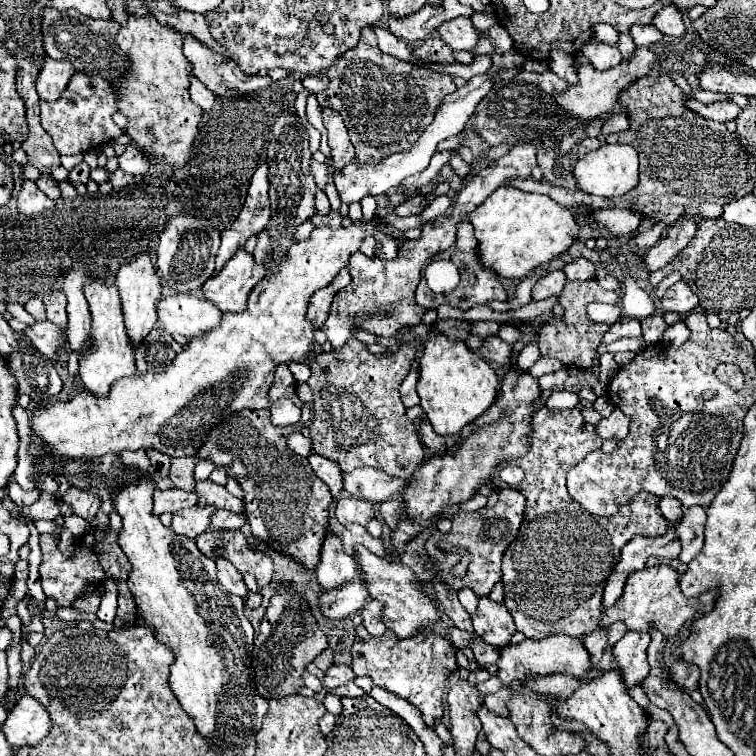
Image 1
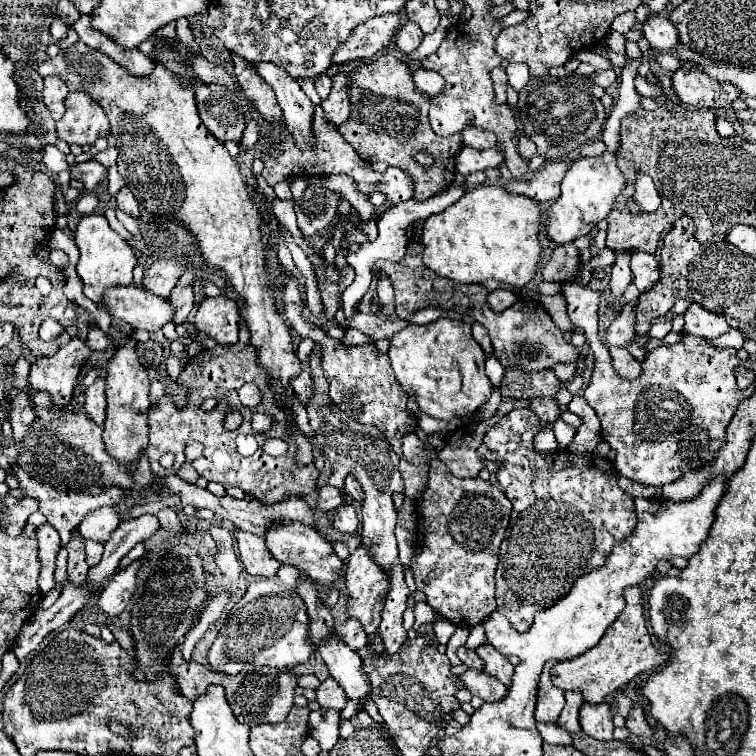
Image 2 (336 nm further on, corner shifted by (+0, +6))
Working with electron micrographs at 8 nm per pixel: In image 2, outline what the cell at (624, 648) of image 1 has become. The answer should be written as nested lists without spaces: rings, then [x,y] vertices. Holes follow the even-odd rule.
[[[582,705],[580,709],[580,727],[586,735],[596,741],[610,741],[612,739],[612,705]]]

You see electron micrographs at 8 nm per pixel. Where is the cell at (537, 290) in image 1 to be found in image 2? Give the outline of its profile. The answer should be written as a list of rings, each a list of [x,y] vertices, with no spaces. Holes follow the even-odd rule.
[[[498,289],[498,291],[492,291],[488,297],[486,297],[486,303],[490,305],[490,309],[494,313],[502,313],[504,309],[508,309],[514,301],[518,301],[518,297],[508,291],[508,289]]]

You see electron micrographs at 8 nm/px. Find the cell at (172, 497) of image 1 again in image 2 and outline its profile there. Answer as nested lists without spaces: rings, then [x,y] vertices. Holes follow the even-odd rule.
[[[10,463],[10,471],[16,475],[16,479],[18,479],[18,489],[22,491],[22,495],[32,497],[32,499],[38,501],[38,507],[40,507],[40,511],[46,515],[48,523],[60,533],[62,545],[68,543],[70,531],[82,521],[82,517],[84,517],[88,511],[100,509],[102,505],[114,507],[114,505],[118,505],[118,503],[124,499],[124,491],[122,491],[120,487],[110,487],[110,489],[106,489],[106,491],[100,493],[100,495],[86,495],[86,493],[76,493],[76,491],[58,491],[58,489],[54,489],[50,483],[42,483],[42,481],[38,481],[36,477],[32,477],[30,473],[26,473],[26,469],[24,469],[22,465],[18,465],[18,463]]]

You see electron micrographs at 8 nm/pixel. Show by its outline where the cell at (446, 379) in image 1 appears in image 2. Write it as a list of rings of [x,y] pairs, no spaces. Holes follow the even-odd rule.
[[[440,317],[428,325],[408,325],[390,339],[388,357],[404,393],[410,397],[414,393],[420,411],[430,417],[464,417],[490,399],[492,387],[484,373],[486,355],[464,321]]]

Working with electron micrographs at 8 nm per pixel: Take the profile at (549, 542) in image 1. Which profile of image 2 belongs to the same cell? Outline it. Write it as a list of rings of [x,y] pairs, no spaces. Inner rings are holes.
[[[524,407],[504,415],[484,435],[484,443],[504,459],[504,467],[498,467],[496,477],[512,503],[512,519],[506,537],[500,545],[500,563],[496,569],[496,605],[498,613],[502,613],[518,633],[528,631],[534,621],[534,615],[554,605],[554,601],[562,599],[564,593],[568,591],[568,583],[564,585],[566,579],[560,579],[560,575],[556,577],[558,573],[554,569],[556,565],[560,567],[560,563],[564,563],[564,571],[574,571],[574,577],[578,577],[602,565],[612,545],[618,543],[620,539],[626,539],[630,533],[634,533],[636,527],[634,499],[618,487],[616,483],[618,471],[614,469],[612,461],[602,459],[594,453],[590,455],[574,455],[568,451],[554,451],[548,455],[536,453],[532,449],[532,439],[538,431],[540,431],[538,417],[528,407]]]

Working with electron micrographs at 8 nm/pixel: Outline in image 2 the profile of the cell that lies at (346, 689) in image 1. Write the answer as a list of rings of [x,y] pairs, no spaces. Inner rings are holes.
[[[334,679],[324,681],[324,683],[318,687],[316,697],[318,697],[320,707],[324,707],[324,709],[342,711],[344,705],[346,705],[346,697],[342,697],[342,687],[340,687]]]

